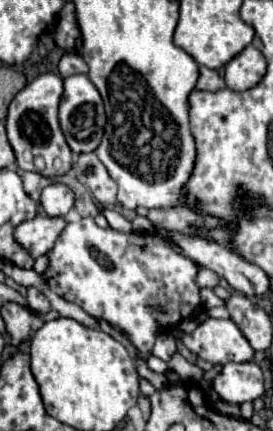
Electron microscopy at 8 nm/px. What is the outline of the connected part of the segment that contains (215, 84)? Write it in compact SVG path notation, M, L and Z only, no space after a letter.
M200 67L200 77L196 83L196 89L200 91L218 91L224 87L224 79L218 75L218 71L212 71L208 67Z

